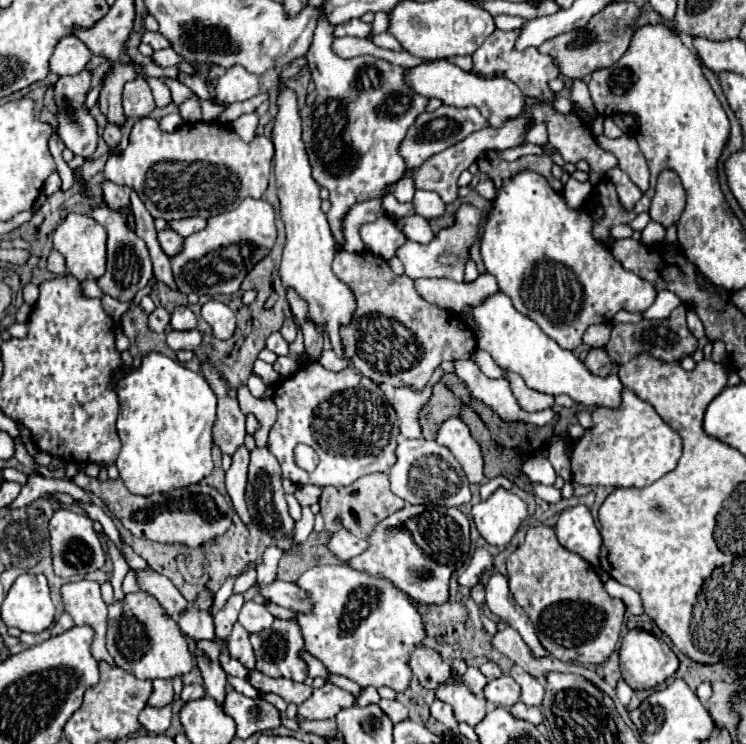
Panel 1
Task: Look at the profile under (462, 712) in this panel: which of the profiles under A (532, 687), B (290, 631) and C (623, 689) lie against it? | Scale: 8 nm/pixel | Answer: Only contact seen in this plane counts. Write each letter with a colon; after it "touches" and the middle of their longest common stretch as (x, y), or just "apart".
A: apart
B: apart
C: apart

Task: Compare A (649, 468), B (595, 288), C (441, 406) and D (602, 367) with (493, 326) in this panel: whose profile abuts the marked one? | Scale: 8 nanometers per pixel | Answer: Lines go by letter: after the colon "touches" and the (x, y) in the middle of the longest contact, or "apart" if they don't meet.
A: touches (609, 408)
B: touches (535, 323)
C: apart
D: touches (594, 373)

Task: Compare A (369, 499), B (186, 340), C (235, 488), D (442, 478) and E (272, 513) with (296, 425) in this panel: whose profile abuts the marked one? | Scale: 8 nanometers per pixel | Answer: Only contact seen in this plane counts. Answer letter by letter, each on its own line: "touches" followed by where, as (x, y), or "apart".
A: touches (355, 480)
B: apart
C: apart
D: touches (395, 455)
E: touches (276, 460)

